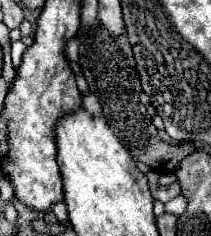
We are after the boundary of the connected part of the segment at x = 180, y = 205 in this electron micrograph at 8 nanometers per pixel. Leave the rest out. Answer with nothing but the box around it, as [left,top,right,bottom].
[166,194,188,214]

